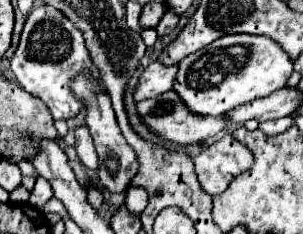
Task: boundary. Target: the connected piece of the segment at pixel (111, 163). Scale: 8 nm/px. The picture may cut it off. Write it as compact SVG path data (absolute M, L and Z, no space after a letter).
M91 75L75 77L75 83L71 83L71 89L75 91L75 95L79 95L79 99L87 99L87 107L85 107L85 111L87 111L87 127L89 127L89 131L93 135L95 149L97 149L97 155L99 155L101 185L109 193L127 191L129 185L131 185L131 179L139 171L139 161L137 161L137 153L127 145L127 141L123 139L123 133L119 131L119 125L115 123L111 97L107 93L99 91L99 85L95 83L95 79L91 79Z

